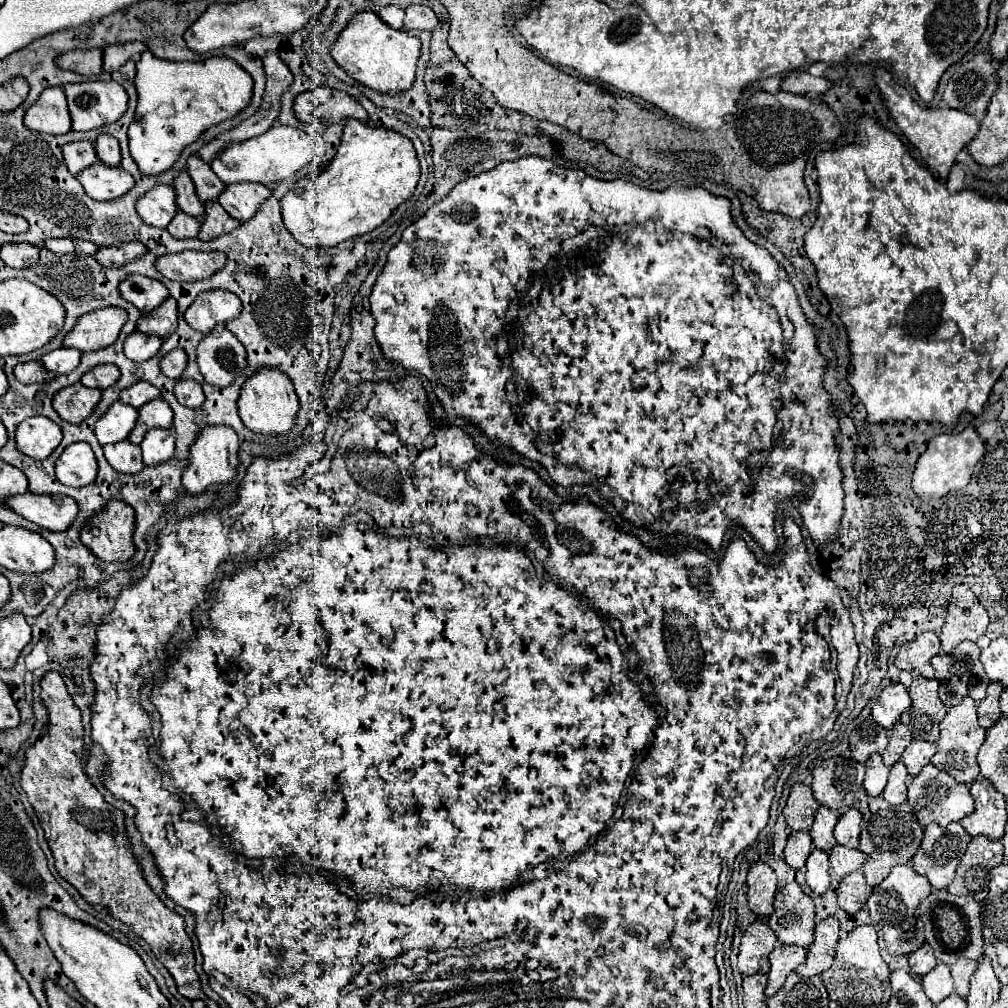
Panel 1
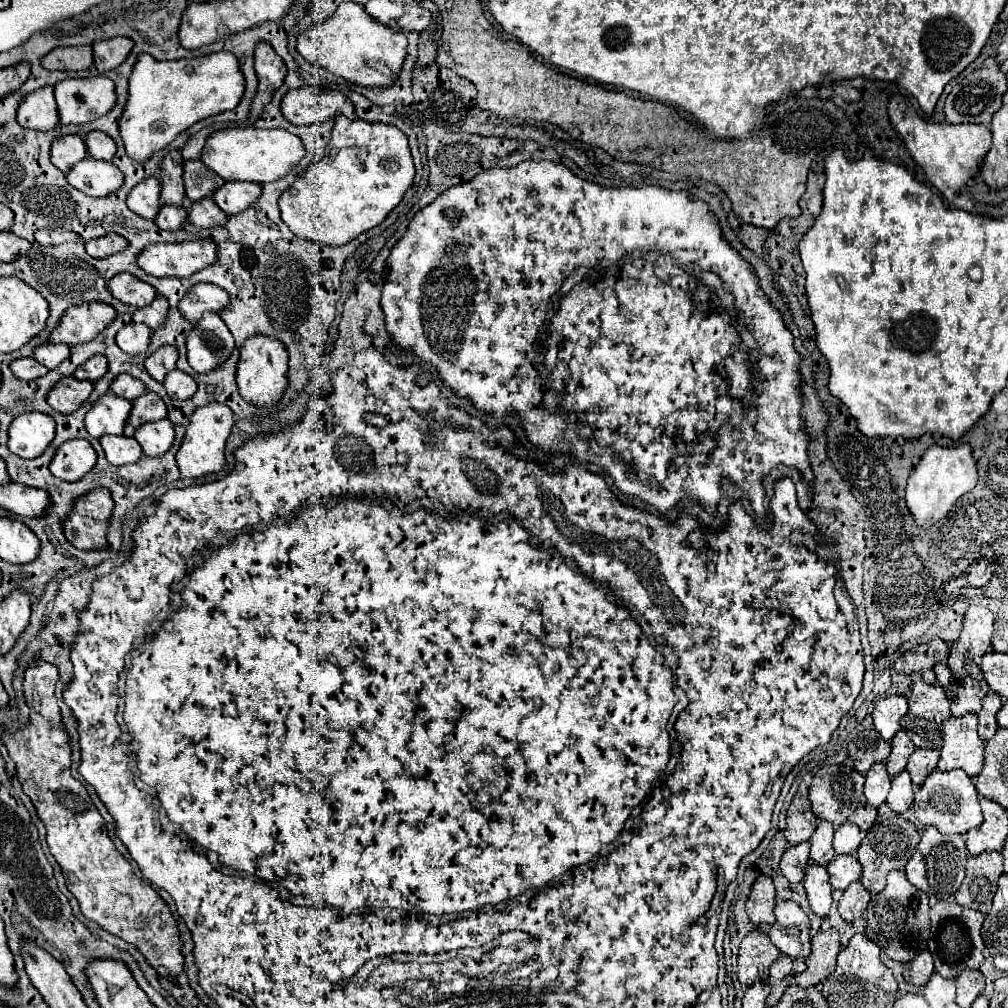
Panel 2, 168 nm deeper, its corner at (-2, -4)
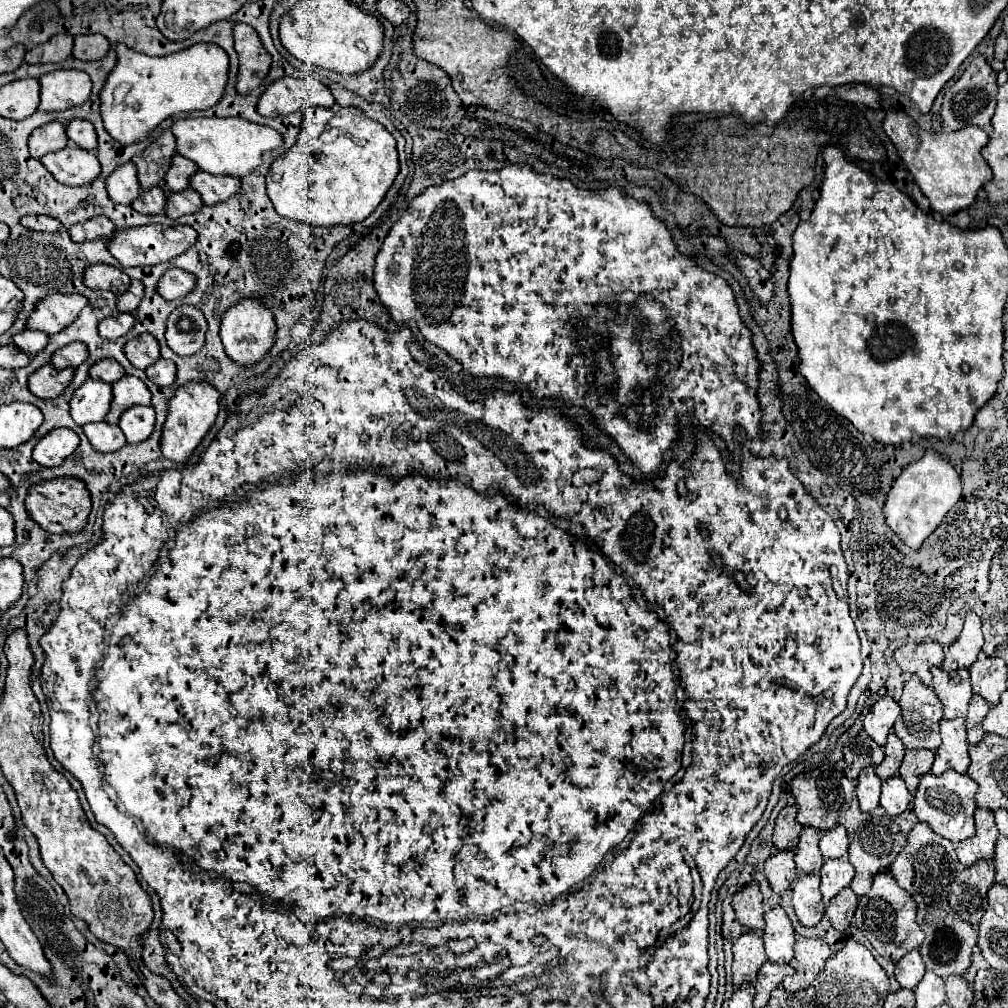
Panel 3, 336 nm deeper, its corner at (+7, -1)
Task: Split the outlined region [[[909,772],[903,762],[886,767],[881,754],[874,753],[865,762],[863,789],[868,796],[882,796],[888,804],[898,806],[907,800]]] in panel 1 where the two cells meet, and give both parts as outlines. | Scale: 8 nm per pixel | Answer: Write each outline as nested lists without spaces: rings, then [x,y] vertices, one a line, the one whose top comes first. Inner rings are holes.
[[[874,753],[865,762],[865,778],[863,789],[868,796],[881,796],[886,788],[889,777],[889,767],[883,762],[881,754]]]
[[[899,761],[894,766],[889,767],[888,783],[882,797],[888,804],[898,806],[907,800],[907,781],[909,772],[903,762]]]

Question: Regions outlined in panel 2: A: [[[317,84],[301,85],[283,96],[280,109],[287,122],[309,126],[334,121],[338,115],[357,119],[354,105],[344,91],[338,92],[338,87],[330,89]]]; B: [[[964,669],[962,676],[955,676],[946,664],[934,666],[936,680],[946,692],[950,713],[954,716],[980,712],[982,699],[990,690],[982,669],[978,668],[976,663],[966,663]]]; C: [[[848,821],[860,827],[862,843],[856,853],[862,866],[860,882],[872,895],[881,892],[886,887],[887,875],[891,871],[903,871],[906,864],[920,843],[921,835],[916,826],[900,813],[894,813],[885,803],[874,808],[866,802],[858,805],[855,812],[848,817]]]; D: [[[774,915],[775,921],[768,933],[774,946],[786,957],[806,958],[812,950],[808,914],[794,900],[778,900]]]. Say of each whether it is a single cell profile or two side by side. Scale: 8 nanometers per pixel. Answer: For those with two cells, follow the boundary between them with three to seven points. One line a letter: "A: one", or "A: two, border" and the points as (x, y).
A: one
B: one
C: one
D: one

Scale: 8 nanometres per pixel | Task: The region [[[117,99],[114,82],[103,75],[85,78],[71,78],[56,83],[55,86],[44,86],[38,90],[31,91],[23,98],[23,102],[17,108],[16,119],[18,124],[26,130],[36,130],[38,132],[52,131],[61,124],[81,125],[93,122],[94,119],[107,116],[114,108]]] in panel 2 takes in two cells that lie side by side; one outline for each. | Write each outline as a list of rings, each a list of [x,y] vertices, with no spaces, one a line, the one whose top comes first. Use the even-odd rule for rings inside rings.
[[[103,75],[56,83],[54,95],[61,124],[81,125],[107,116],[117,99],[114,82]]]
[[[47,85],[26,95],[17,108],[16,119],[22,128],[38,132],[61,126],[54,88]]]

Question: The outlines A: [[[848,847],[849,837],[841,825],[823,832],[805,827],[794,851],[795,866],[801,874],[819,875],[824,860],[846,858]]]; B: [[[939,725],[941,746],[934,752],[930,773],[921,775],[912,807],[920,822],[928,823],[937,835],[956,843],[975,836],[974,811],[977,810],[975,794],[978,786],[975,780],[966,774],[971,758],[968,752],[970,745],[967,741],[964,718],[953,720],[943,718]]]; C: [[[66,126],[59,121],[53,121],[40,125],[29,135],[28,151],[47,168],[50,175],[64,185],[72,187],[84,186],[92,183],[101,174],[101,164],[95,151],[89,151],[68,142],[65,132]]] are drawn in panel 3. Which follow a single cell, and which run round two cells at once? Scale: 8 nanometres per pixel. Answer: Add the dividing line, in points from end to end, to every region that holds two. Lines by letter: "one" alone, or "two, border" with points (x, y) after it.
A: two, border (820, 832), (818, 847), (824, 859)
B: two, border (930, 771), (932, 774), (938, 775), (952, 768), (959, 773), (965, 774)
C: two, border (68, 142), (63, 148), (51, 150), (38, 160)

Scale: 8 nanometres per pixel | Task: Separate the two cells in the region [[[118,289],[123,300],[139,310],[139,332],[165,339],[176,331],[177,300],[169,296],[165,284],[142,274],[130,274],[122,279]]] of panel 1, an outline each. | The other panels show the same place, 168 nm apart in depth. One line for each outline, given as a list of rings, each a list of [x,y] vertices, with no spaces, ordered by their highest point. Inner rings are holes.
[[[142,274],[126,276],[118,289],[123,300],[137,308],[140,314],[152,312],[169,297],[165,284]]]
[[[169,296],[157,309],[141,313],[137,321],[137,330],[144,334],[159,336],[161,339],[173,334],[179,319],[176,302],[176,299]]]

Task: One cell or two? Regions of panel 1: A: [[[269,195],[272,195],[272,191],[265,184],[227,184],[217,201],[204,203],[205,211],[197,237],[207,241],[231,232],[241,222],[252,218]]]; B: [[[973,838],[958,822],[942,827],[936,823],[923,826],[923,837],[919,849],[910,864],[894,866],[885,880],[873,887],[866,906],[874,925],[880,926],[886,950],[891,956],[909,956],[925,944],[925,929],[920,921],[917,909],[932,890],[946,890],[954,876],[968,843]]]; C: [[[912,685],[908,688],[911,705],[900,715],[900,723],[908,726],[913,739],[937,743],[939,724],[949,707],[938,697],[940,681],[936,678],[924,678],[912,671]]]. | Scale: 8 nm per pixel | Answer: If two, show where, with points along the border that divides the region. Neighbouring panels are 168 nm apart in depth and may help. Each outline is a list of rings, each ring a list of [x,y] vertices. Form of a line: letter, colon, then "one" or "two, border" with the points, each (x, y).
A: two, border (217, 200), (230, 215), (240, 222)
B: two, border (910, 864), (912, 868), (927, 880), (932, 889)
C: one

